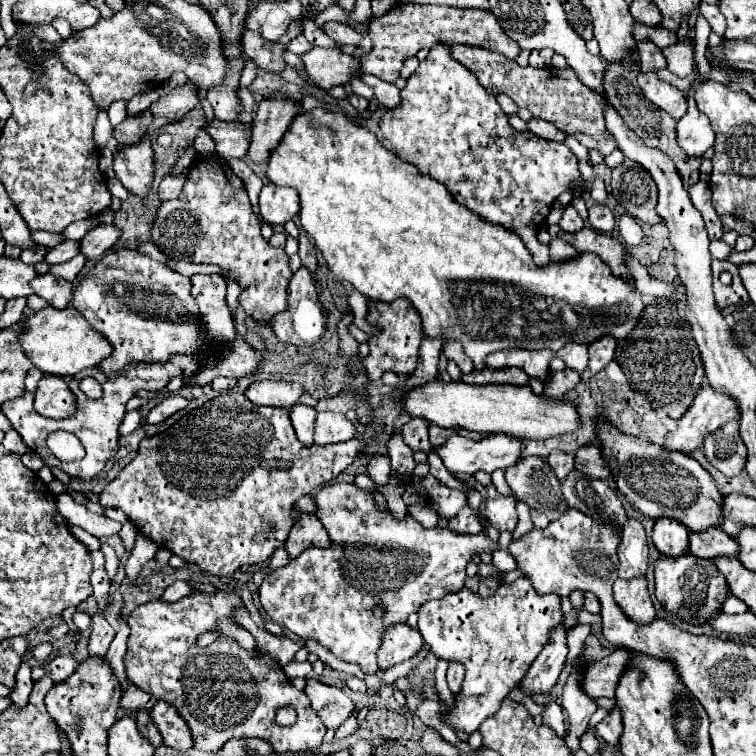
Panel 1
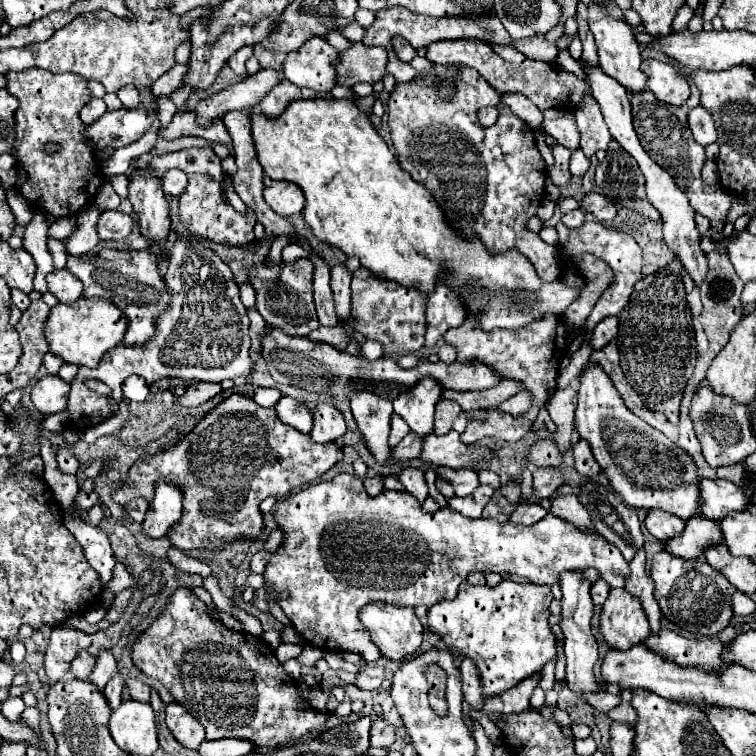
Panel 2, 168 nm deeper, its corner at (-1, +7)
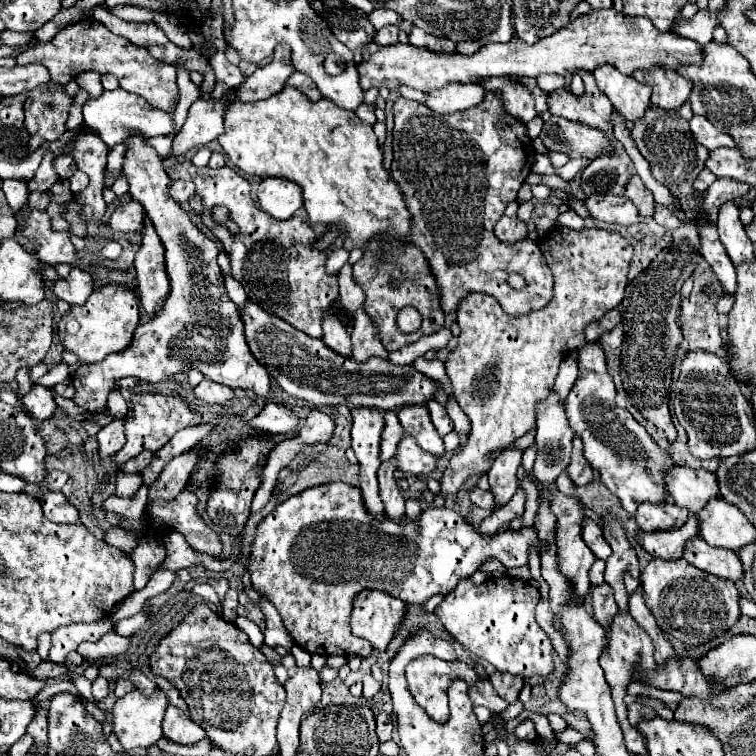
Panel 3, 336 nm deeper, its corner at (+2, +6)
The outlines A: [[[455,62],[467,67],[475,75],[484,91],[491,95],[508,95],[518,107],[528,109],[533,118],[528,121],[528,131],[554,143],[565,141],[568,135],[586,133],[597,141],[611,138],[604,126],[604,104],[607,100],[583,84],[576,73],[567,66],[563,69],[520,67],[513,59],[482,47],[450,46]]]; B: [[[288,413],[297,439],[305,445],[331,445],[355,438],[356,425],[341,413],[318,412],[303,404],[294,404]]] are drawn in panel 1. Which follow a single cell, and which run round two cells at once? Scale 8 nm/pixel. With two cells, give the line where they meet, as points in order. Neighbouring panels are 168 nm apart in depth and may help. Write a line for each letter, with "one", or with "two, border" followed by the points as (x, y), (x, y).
A: two, border (533, 116), (552, 122), (568, 134)
B: two, border (317, 411), (313, 427), (314, 443)

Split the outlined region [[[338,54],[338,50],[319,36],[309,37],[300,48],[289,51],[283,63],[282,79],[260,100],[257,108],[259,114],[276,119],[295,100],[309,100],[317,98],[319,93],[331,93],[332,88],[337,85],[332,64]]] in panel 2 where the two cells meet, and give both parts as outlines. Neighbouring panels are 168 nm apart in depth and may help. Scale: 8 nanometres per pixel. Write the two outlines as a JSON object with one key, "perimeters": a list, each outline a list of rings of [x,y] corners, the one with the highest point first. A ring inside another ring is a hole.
{"perimeters":[[[[309,37],[304,45],[286,55],[282,78],[296,86],[312,89],[318,94],[331,93],[332,88],[337,85],[332,64],[338,54],[338,50],[323,37]]],[[[282,78],[276,86],[273,86],[260,100],[258,111],[260,115],[276,119],[282,115],[290,103],[295,100],[309,100],[317,98],[318,93],[312,89],[296,86],[288,79]]]]}

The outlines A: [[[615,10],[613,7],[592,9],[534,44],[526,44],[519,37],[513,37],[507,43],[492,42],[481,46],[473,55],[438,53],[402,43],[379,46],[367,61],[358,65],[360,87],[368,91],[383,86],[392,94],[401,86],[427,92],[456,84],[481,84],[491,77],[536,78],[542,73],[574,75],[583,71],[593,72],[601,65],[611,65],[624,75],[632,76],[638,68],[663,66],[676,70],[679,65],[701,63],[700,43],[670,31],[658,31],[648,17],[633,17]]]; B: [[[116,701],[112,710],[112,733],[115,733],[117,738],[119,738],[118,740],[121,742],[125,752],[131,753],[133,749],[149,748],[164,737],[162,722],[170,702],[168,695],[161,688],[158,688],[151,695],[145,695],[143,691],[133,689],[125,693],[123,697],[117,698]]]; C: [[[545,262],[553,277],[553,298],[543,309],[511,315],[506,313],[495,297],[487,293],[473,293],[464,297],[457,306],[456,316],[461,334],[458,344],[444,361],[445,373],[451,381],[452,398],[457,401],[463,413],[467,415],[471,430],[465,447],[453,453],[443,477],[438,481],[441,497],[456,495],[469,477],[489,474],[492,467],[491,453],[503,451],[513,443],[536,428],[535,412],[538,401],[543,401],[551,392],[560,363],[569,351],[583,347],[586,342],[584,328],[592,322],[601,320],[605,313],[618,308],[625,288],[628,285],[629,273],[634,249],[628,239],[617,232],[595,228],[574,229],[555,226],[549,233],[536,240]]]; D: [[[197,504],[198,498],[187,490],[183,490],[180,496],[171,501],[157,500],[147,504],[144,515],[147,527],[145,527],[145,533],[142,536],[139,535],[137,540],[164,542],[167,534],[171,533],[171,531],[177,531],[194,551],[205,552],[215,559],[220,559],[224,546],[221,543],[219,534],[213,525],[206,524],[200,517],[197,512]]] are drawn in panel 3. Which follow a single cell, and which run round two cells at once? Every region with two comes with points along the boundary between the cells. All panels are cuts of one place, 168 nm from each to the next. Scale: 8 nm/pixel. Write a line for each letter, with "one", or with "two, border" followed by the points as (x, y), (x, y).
A: one
B: one
C: one
D: one

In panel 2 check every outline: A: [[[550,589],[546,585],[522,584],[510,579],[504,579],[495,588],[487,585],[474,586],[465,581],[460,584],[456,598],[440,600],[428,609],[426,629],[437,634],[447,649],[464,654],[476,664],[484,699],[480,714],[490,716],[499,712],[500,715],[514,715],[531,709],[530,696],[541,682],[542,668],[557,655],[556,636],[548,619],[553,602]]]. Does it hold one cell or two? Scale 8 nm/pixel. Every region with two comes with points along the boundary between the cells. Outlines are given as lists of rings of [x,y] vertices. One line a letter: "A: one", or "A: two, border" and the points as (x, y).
A: two, border (540, 672), (538, 671), (522, 679), (513, 687), (499, 694), (489, 695), (484, 700)

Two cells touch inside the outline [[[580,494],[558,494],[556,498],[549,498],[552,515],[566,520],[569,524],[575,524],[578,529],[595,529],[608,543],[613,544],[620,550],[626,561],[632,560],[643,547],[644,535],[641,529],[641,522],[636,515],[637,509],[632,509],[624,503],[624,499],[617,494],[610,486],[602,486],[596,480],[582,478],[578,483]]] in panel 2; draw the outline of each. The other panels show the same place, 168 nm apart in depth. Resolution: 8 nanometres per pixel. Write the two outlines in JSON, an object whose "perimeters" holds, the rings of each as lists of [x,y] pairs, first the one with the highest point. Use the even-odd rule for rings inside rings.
{"perimeters":[[[[582,478],[577,486],[580,488],[580,494],[577,496],[578,500],[590,514],[595,532],[600,533],[608,543],[616,546],[626,561],[632,560],[636,555],[636,551],[639,551],[639,548],[643,547],[645,543],[641,522],[639,522],[639,517],[636,515],[637,509],[632,509],[624,503],[624,499],[612,487],[602,486],[596,480]]],[[[558,494],[556,498],[549,498],[552,515],[575,524],[578,529],[594,529],[592,519],[586,507],[580,504],[576,494]]]]}

